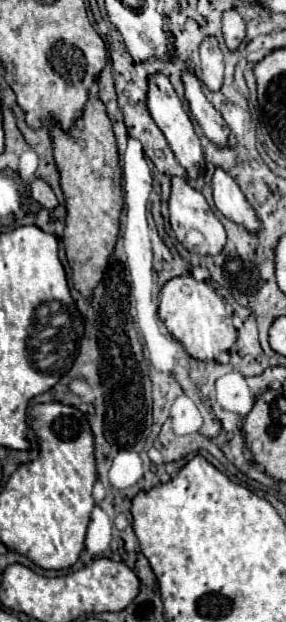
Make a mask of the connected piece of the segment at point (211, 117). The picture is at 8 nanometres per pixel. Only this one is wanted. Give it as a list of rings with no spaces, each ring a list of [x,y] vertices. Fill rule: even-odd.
[[[187,64],[187,68],[183,70],[181,80],[185,86],[185,98],[189,102],[189,110],[195,116],[195,120],[199,122],[199,126],[203,128],[205,136],[211,138],[215,144],[225,146],[227,136],[229,136],[229,126],[223,120],[223,116],[213,108],[213,104],[205,98],[203,90],[201,90],[201,82],[197,80],[191,64]]]

